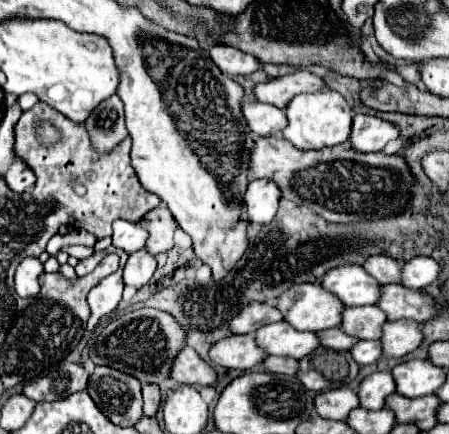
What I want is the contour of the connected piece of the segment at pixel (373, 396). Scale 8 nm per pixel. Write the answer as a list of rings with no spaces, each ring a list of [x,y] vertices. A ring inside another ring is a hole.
[[[378,371],[360,383],[360,405],[364,409],[378,411],[386,405],[386,397],[396,393],[396,383],[390,371]]]

